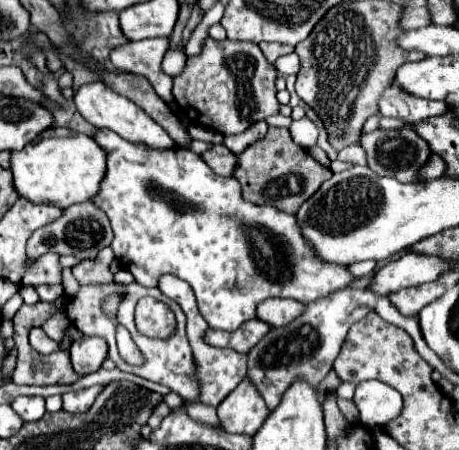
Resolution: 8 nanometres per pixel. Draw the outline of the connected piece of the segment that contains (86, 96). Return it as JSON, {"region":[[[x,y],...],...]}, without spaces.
{"region":[[[102,81],[82,85],[82,89],[78,89],[74,101],[76,101],[80,115],[96,129],[110,129],[110,131],[118,133],[122,139],[126,139],[130,143],[142,143],[148,149],[176,149],[176,143],[168,137],[168,133],[146,111],[142,111],[128,97],[114,93]]]}

